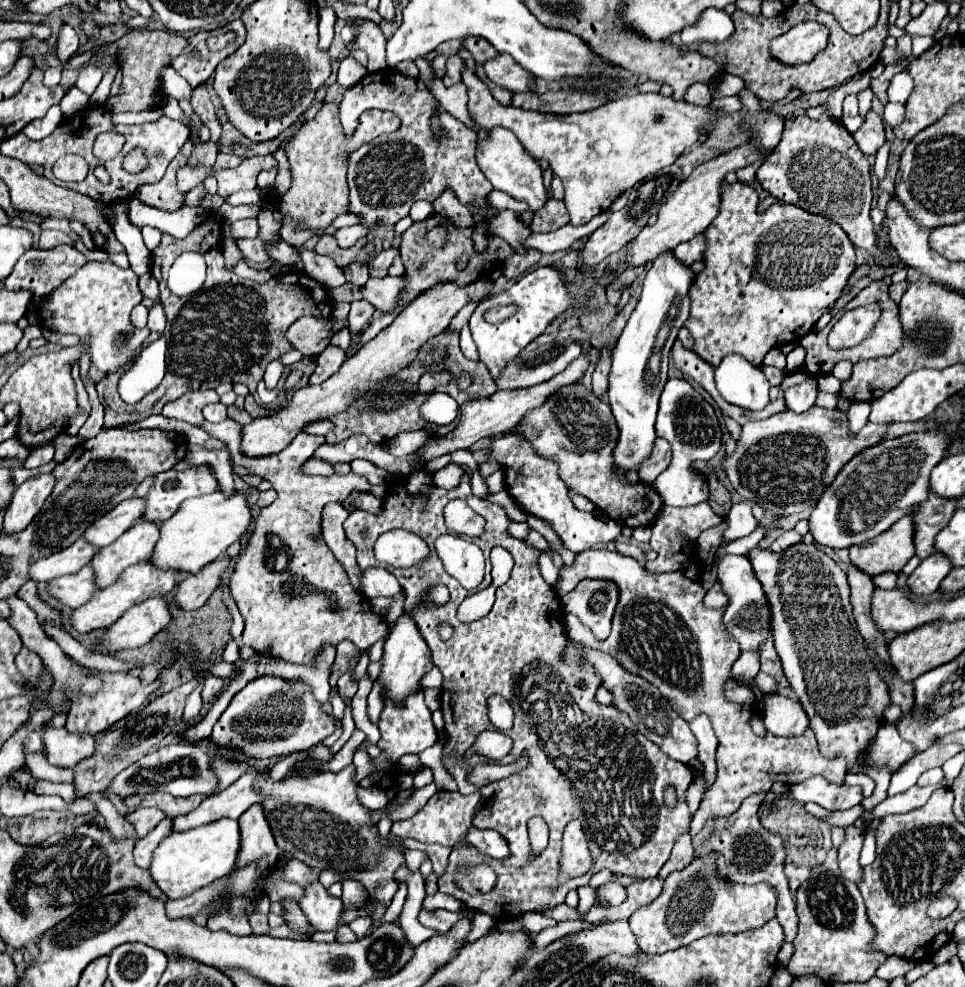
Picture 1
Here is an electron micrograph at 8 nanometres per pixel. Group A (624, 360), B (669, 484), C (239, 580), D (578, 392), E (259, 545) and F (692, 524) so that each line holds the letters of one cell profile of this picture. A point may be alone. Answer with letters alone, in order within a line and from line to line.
A
B
C E
D
F

